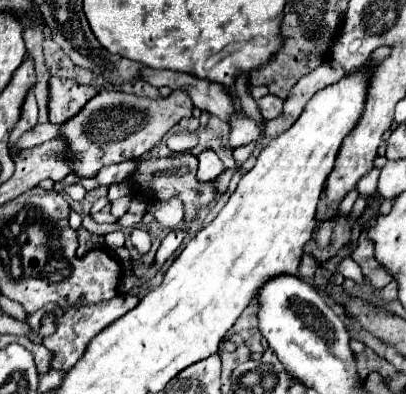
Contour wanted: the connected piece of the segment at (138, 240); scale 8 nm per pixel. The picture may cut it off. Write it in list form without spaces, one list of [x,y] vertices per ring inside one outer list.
[[[134,229],[130,234],[130,240],[142,256],[151,248],[151,238],[145,230]]]

